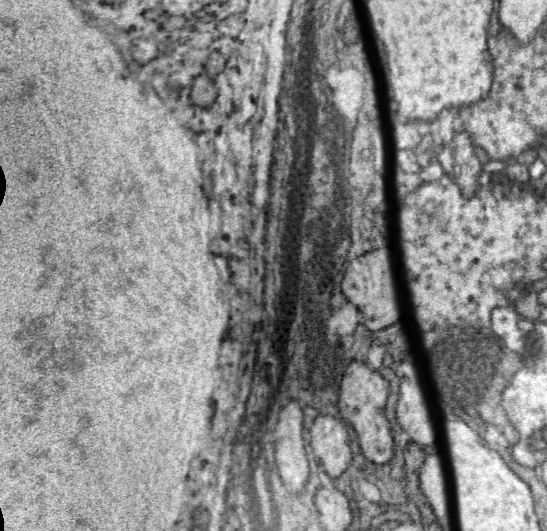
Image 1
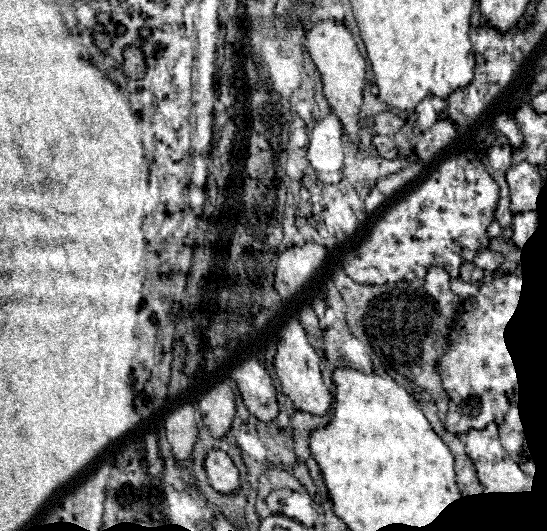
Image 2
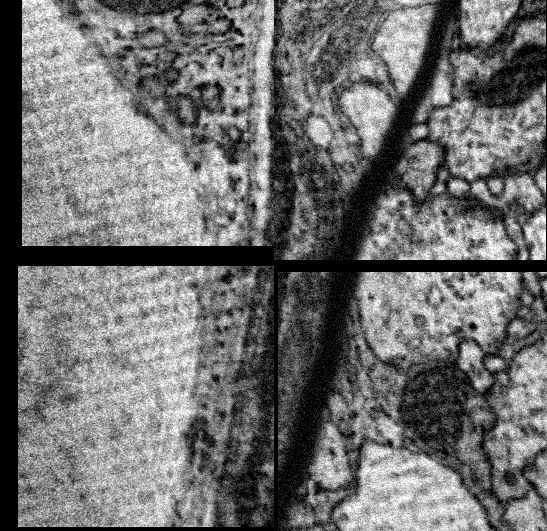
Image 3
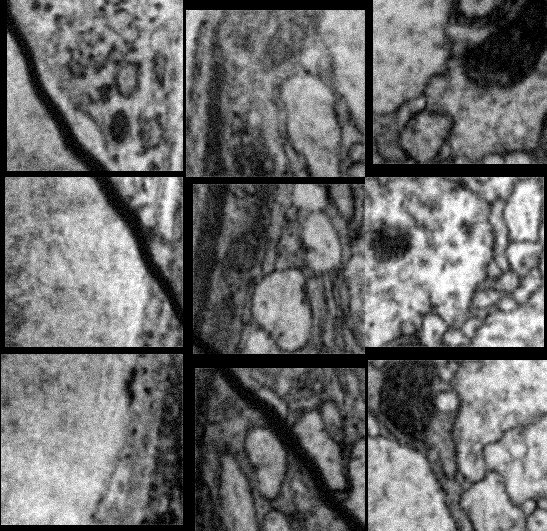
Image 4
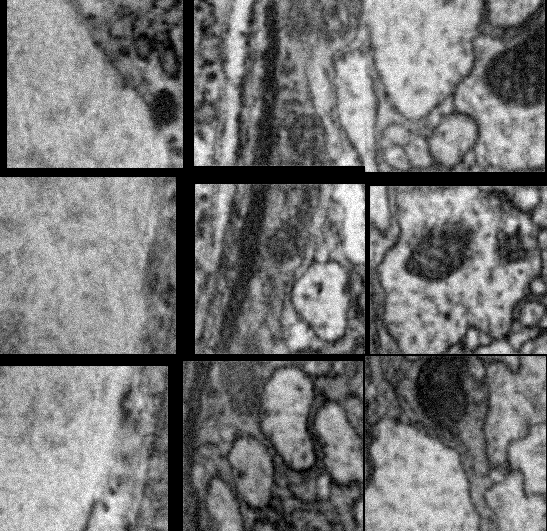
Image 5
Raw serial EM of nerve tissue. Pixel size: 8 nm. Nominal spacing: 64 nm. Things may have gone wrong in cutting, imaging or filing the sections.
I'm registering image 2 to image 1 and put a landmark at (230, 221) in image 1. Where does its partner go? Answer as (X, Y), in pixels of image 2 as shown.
(167, 196)

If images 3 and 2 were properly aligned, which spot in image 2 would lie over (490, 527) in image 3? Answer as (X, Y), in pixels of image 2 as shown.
(451, 458)

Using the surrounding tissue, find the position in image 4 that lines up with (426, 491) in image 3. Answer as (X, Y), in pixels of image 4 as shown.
(395, 478)

